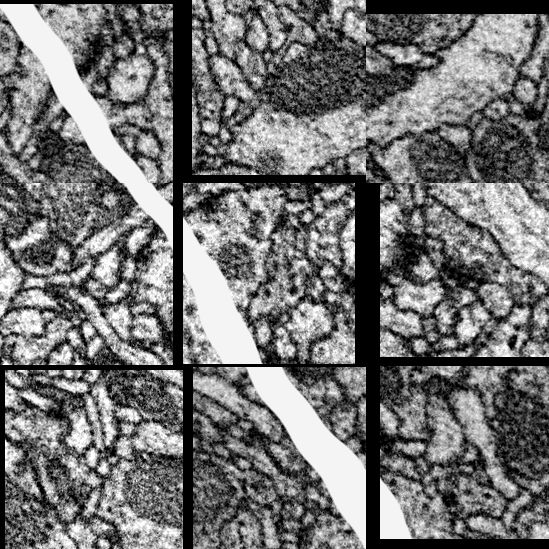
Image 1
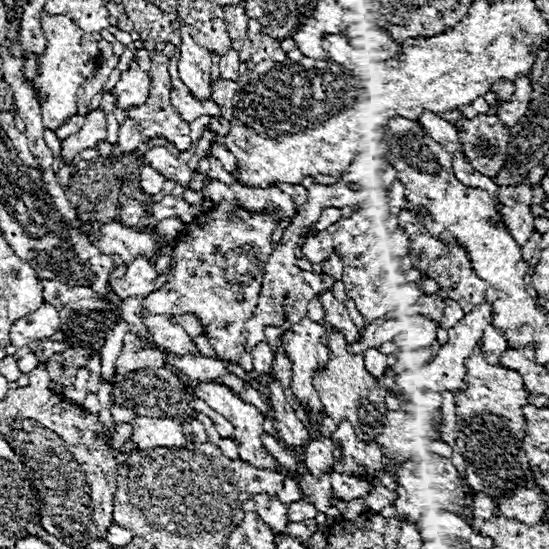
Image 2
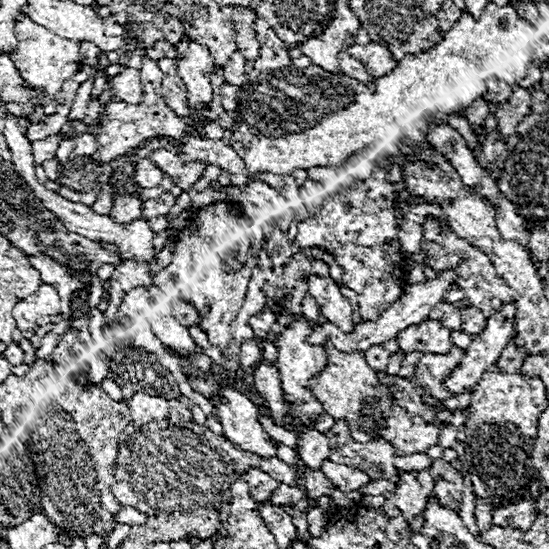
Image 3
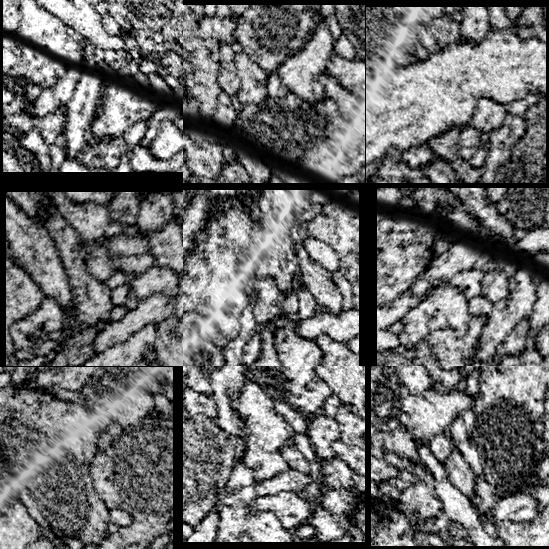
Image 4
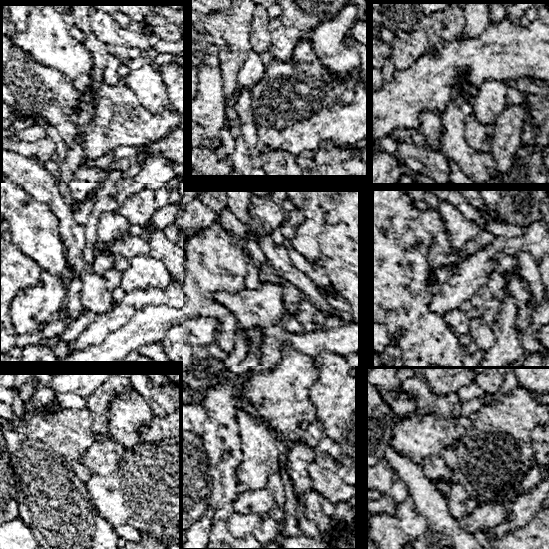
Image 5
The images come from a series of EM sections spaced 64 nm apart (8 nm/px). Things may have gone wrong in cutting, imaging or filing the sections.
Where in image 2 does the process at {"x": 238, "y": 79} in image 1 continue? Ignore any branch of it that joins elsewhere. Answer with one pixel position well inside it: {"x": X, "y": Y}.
{"x": 191, "y": 109}

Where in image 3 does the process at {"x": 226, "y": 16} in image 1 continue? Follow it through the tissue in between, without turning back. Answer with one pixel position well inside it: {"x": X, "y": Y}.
{"x": 195, "y": 70}

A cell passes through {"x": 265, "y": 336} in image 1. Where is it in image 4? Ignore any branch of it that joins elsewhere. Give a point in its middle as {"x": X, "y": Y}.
{"x": 253, "y": 349}

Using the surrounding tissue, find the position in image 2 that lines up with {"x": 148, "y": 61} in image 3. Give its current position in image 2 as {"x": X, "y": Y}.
{"x": 155, "y": 61}

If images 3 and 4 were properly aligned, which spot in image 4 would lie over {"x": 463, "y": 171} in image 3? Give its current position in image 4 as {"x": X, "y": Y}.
{"x": 469, "y": 193}

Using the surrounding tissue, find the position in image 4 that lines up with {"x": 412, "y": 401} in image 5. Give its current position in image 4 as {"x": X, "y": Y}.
{"x": 416, "y": 374}

